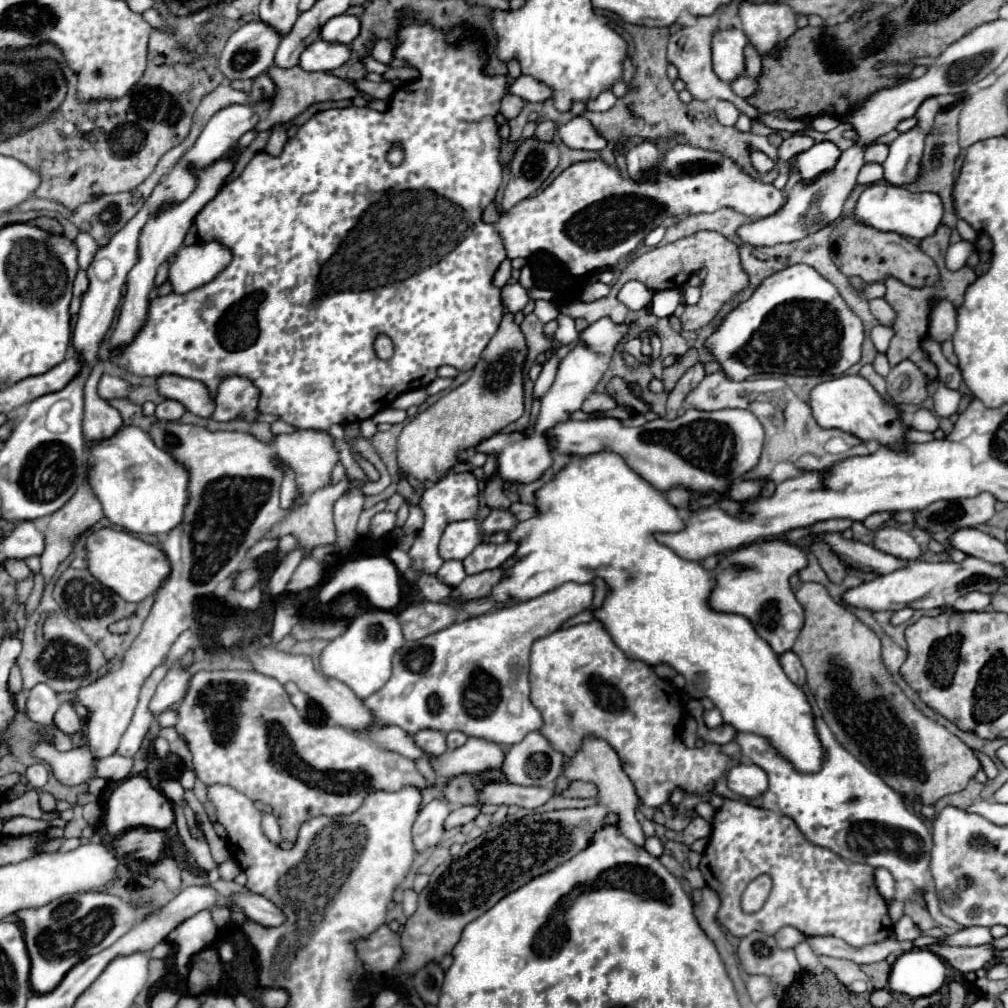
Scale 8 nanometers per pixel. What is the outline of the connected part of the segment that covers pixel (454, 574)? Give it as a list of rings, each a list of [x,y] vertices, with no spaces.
[[[450,559],[450,561],[444,561],[444,565],[442,565],[440,571],[436,573],[436,577],[438,577],[442,583],[446,583],[446,585],[456,587],[456,585],[460,585],[460,583],[464,581],[466,571],[464,571],[462,561],[458,561],[458,559]]]

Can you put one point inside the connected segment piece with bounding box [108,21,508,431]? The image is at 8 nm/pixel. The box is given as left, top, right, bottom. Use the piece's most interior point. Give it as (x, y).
(362, 249)

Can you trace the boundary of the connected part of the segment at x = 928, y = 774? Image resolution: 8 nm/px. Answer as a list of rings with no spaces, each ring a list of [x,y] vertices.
[[[802,583],[802,587],[796,591],[796,597],[798,597],[800,605],[804,607],[806,623],[804,623],[804,627],[802,627],[800,635],[798,635],[798,639],[796,639],[796,643],[794,643],[794,647],[792,647],[792,651],[800,657],[804,669],[806,669],[808,689],[814,693],[816,703],[818,703],[818,707],[820,707],[820,711],[822,711],[822,719],[826,721],[826,725],[830,727],[830,731],[836,735],[836,739],[838,739],[856,759],[860,759],[860,763],[864,763],[870,771],[874,771],[876,775],[880,775],[892,789],[896,789],[896,791],[902,793],[902,795],[908,795],[910,799],[916,799],[916,797],[918,797],[922,803],[936,803],[936,801],[938,801],[940,797],[944,797],[944,795],[962,791],[962,789],[968,785],[968,781],[974,779],[974,775],[982,769],[980,759],[974,755],[974,751],[972,751],[962,739],[958,739],[956,735],[952,735],[950,731],[946,731],[946,729],[944,729],[942,725],[938,725],[936,721],[924,717],[924,715],[912,705],[912,701],[906,699],[904,693],[890,681],[890,675],[888,675],[888,671],[886,671],[886,667],[882,665],[882,659],[880,659],[880,639],[878,639],[878,635],[876,635],[868,625],[864,625],[850,609],[838,605],[838,603],[828,595],[828,591],[826,591],[820,583]]]

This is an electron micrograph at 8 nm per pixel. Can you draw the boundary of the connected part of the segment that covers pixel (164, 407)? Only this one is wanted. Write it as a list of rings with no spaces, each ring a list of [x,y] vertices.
[[[164,399],[158,407],[156,407],[156,413],[154,417],[160,419],[160,421],[178,421],[182,415],[184,415],[184,405],[178,403],[178,401],[172,401],[172,399]]]

